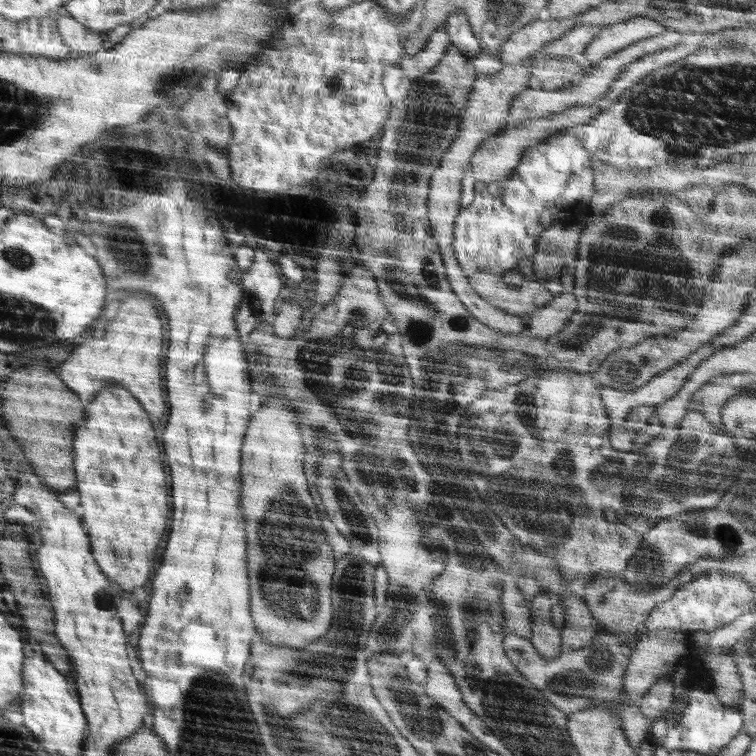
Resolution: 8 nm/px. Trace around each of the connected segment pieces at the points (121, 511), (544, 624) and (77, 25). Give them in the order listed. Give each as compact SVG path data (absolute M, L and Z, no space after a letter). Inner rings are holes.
M110 386L88 406L88 420L78 430L76 440L76 468L80 474L80 492L86 508L86 522L92 534L96 558L104 572L126 592L142 586L154 566L156 548L168 524L168 480L166 468L156 442L156 432L140 402L124 388Z
M542 593L531 602L533 616L532 646L545 659L553 659L562 653L561 631L554 626L552 610L555 599Z
M66 13L63 15L63 17L59 20L59 27L67 45L73 48L73 58L76 58L77 56L84 56L89 53L97 53L98 51L101 51L105 45L107 45L104 43L104 40L106 39L104 34L88 28L83 22L80 22L80 20L74 18L70 14Z

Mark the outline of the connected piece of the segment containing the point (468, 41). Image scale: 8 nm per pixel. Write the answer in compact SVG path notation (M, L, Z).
M462 9L449 13L443 27L451 37L451 44L464 56L472 60L481 53L479 39L475 37L472 26Z

